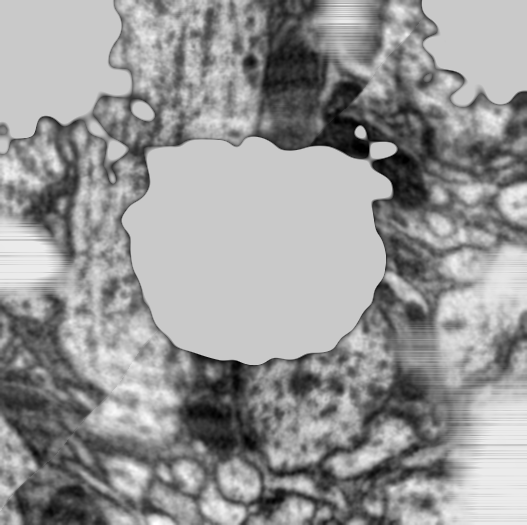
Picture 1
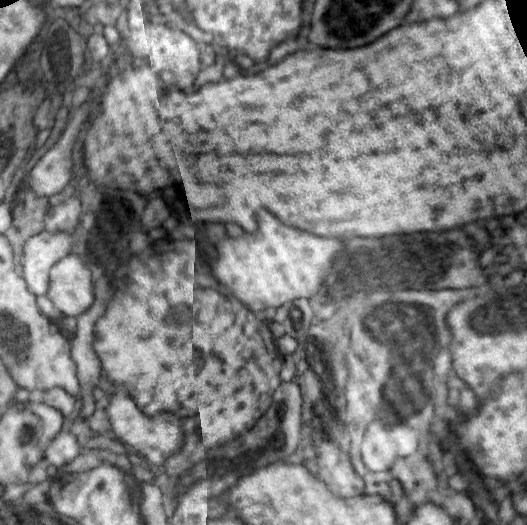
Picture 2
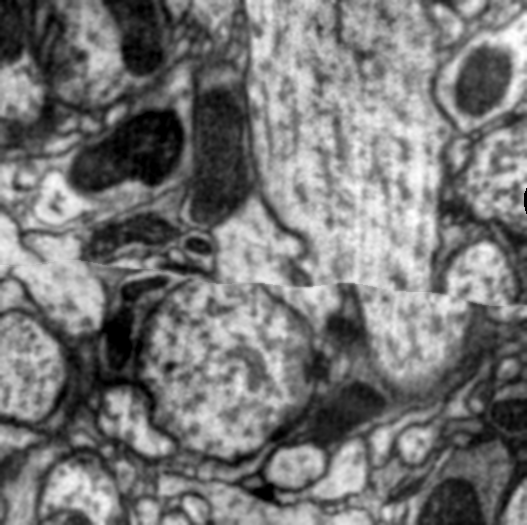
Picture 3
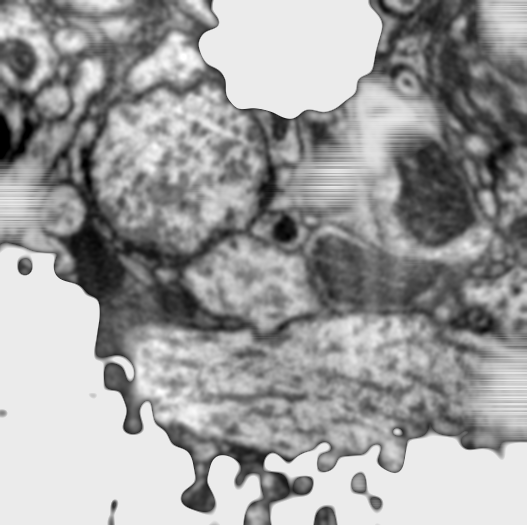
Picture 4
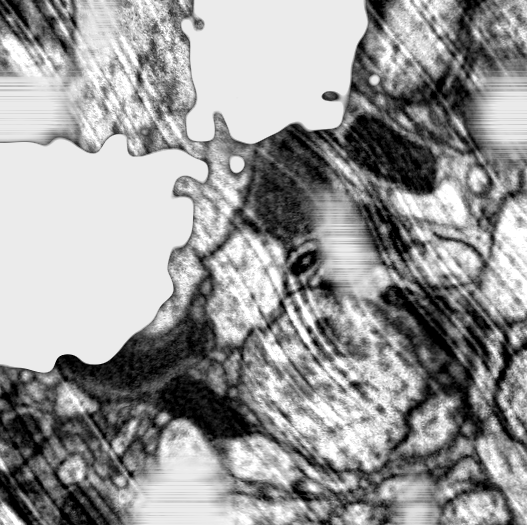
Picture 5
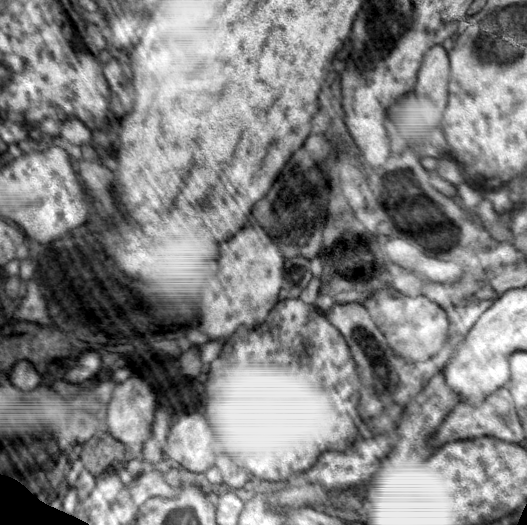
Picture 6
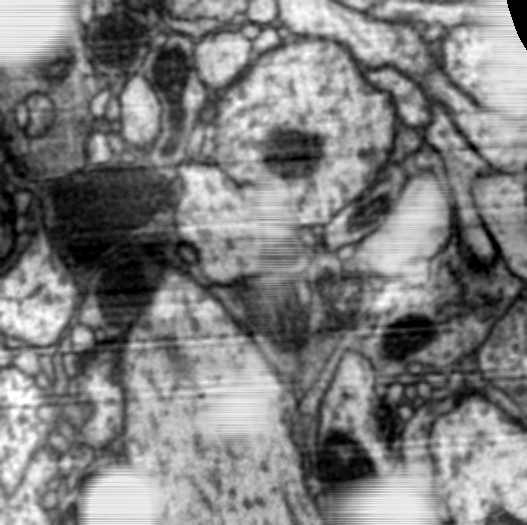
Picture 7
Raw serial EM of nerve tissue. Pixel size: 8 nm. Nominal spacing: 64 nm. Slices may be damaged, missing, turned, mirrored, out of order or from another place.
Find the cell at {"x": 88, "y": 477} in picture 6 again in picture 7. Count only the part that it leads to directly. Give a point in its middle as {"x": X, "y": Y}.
{"x": 103, "y": 6}

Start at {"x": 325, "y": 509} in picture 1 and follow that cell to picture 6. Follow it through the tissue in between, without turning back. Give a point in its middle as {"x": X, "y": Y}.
{"x": 228, "y": 508}

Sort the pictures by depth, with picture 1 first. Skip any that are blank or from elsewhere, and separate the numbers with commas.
1, 2, 3, 4, 5, 6, 7

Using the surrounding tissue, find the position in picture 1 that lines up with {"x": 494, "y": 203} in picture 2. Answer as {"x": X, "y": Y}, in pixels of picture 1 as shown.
{"x": 258, "y": 10}

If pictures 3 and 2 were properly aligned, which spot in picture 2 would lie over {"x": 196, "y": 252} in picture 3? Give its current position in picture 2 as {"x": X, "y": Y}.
{"x": 286, "y": 320}

